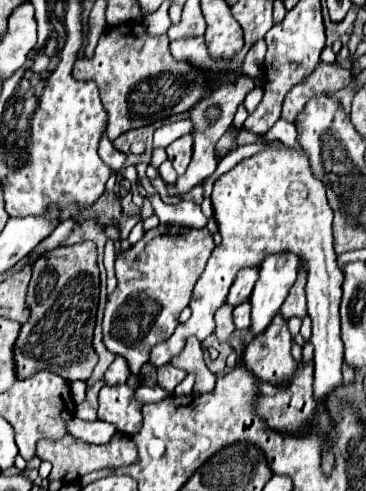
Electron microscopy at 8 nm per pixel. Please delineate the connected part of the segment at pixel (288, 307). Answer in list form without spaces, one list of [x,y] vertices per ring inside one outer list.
[[[300,258],[298,262],[300,262],[300,266],[298,266],[298,280],[292,286],[290,294],[288,294],[284,304],[280,308],[280,313],[284,320],[290,320],[292,316],[298,316],[298,318],[304,318],[306,316],[306,294],[304,294],[304,286],[306,286],[308,272],[306,272],[304,260]]]

